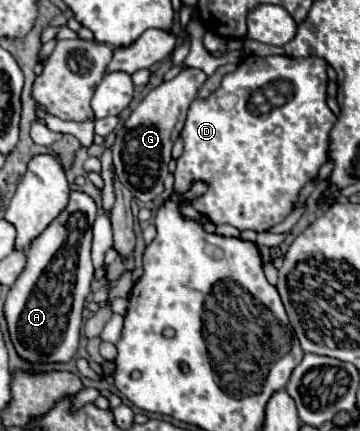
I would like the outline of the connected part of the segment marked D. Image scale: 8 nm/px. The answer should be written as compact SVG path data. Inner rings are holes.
M245 57L233 73L223 77L221 87L207 99L195 99L181 131L185 149L177 159L175 191L189 189L193 179L209 183L209 191L193 201L193 207L215 225L229 223L241 231L267 231L281 223L299 199L301 189L319 173L327 161L329 131L337 117L327 107L327 61L321 57ZM275 129L281 129L277 135Z

